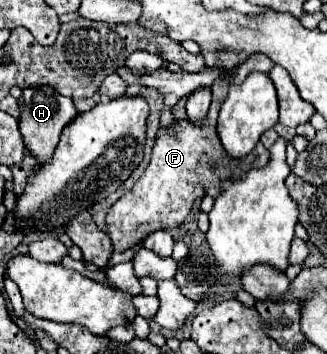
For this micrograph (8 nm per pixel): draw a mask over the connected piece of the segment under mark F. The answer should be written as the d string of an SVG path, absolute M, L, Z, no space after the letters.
M221 79L219 83L215 83L215 87L211 87L213 103L201 127L193 125L191 121L179 121L175 123L173 129L165 129L165 127L159 129L151 163L147 165L145 173L137 179L131 191L125 191L125 195L119 197L115 205L111 205L107 213L107 235L113 243L113 251L123 253L135 247L137 243L141 243L153 231L179 227L189 215L189 209L195 199L203 197L205 193L213 197L221 193L221 177L223 181L235 179L245 175L249 169L265 167L269 163L271 153L263 147L263 143L257 143L251 155L243 157L243 173L235 173L237 159L231 159L223 151L215 131L217 113L223 99L227 97L227 89L229 89L227 79Z

